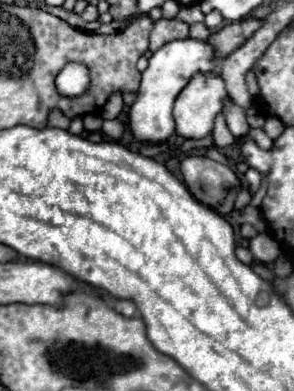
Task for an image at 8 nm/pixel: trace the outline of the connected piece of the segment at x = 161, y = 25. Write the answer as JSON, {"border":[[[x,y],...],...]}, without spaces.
{"border":[[[160,19],[154,23],[152,33],[150,33],[150,51],[158,51],[162,45],[176,41],[176,39],[186,39],[188,37],[188,23],[182,23],[178,19]]]}

